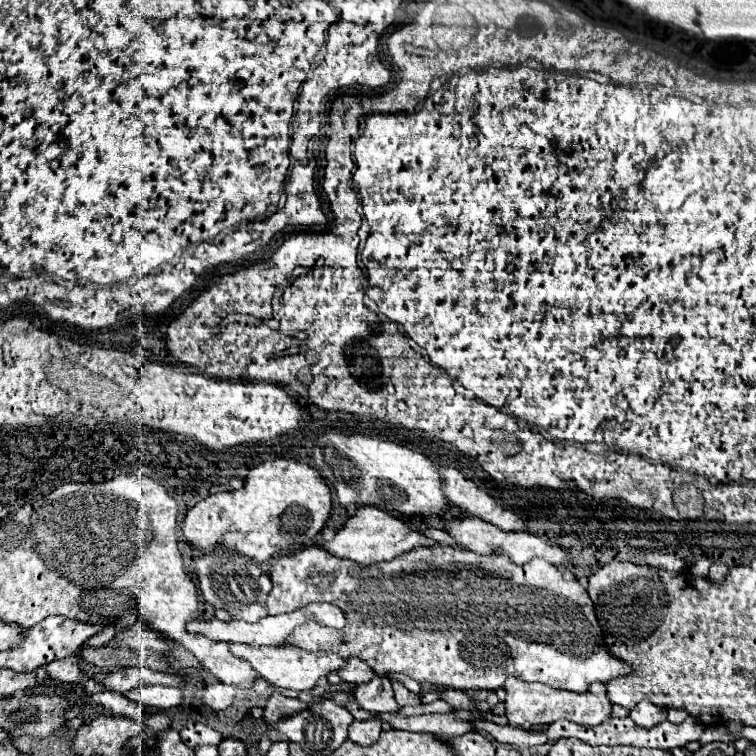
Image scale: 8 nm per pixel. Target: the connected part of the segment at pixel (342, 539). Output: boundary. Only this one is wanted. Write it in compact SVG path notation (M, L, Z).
M374 506L358 508L356 514L336 532L336 536L330 542L324 542L320 536L316 536L316 542L322 548L326 548L328 552L332 552L334 556L348 558L348 560L354 560L354 562L364 564L364 566L384 562L384 560L392 560L392 558L406 554L406 552L410 552L418 546L426 546L426 548L436 546L436 542L432 538L410 528L404 520L390 516L390 514L386 514L386 512L382 512L380 508L374 508Z

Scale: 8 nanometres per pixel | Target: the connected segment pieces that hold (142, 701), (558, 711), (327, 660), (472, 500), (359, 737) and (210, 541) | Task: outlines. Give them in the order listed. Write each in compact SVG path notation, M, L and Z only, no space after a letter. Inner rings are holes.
M142 686L136 690L126 692L124 696L136 700L140 706L152 706L152 708L172 708L182 702L182 692L178 688L164 688L164 686Z
M506 680L504 684L506 690L506 718L510 724L524 728L524 730L534 730L540 724L552 724L560 718L576 722L576 724L590 724L598 726L610 716L610 700L606 696L606 686L604 684L592 684L588 692L578 694L578 692L568 692L568 690L556 690L552 686L540 684L540 682L522 682L522 680Z
M230 644L230 652L234 652L234 656L244 658L246 662L252 664L252 668L270 684L280 686L280 688L292 688L292 690L306 690L306 688L314 688L316 682L324 676L328 676L330 672L340 670L346 662L332 654L332 652L308 652L302 650L298 646L282 646L282 648L270 648L270 646L248 646L248 644Z
M446 466L442 468L442 478L446 480L446 494L450 496L450 502L462 512L478 516L506 532L526 532L524 518L500 506L492 496L480 490L472 480L464 478L458 470Z
M374 718L374 720L364 720L364 722L360 722L360 720L356 720L356 722L352 722L352 726L348 728L348 738L350 740L354 740L354 742L358 742L358 744L372 744L374 740L378 740L378 736L380 736L380 720L378 718Z
M272 460L252 468L240 490L212 494L192 506L182 522L182 532L186 542L202 554L226 548L264 564L276 554L292 554L296 546L300 550L306 540L314 540L330 510L330 488L314 468L294 460Z

